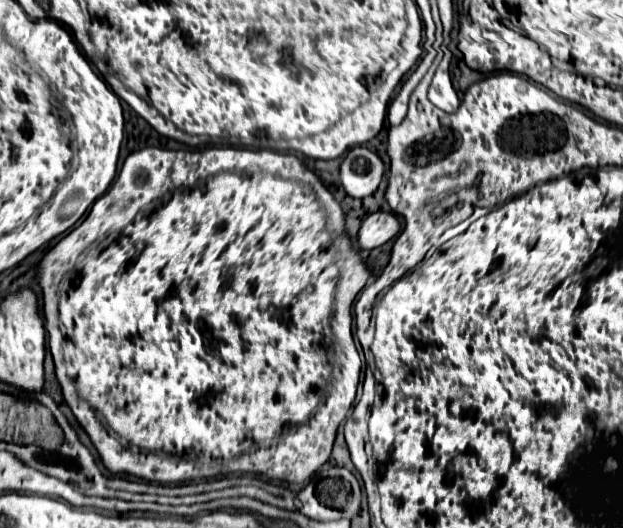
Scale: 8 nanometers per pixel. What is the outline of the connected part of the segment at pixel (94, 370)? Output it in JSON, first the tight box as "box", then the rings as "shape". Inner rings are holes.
{"box":[37,146,371,484],"shape":[[[212,146],[202,150],[169,150],[158,147],[145,147],[139,151],[132,152],[127,156],[120,172],[115,180],[115,190],[109,188],[109,192],[105,192],[91,208],[89,216],[81,222],[81,226],[77,226],[73,232],[69,232],[65,238],[61,238],[39,262],[37,266],[37,282],[43,290],[43,314],[45,314],[45,330],[49,334],[49,350],[53,354],[53,360],[55,360],[55,374],[57,374],[57,380],[61,384],[61,390],[63,390],[63,398],[69,408],[71,408],[77,422],[83,426],[83,430],[89,434],[93,446],[97,448],[99,456],[101,456],[101,462],[105,464],[105,468],[112,474],[130,475],[135,478],[149,481],[159,482],[159,484],[179,484],[179,482],[187,482],[187,480],[211,480],[211,478],[219,478],[219,476],[227,476],[227,474],[235,474],[235,472],[253,472],[253,474],[266,474],[267,478],[271,481],[289,482],[289,484],[303,484],[307,482],[331,456],[331,448],[333,448],[333,442],[335,442],[335,434],[337,434],[337,428],[340,424],[346,420],[351,409],[351,404],[355,400],[355,390],[359,384],[359,376],[361,373],[362,361],[357,348],[354,343],[352,324],[353,314],[352,307],[355,301],[355,297],[367,284],[371,272],[367,270],[367,264],[361,260],[359,251],[351,246],[351,240],[347,236],[347,256],[339,252],[339,244],[333,240],[333,248],[331,248],[331,230],[333,230],[333,236],[337,236],[339,240],[345,240],[345,214],[339,206],[339,202],[333,198],[333,194],[323,186],[321,178],[311,172],[309,168],[299,158],[290,154],[282,154],[271,150],[249,150],[247,148],[234,148],[234,147],[217,147]],[[171,192],[171,198],[165,200],[165,194]],[[117,226],[125,226],[123,230],[115,230],[109,234],[109,230],[117,228]],[[75,388],[77,388],[77,396],[85,402],[79,402],[75,406]]]}

